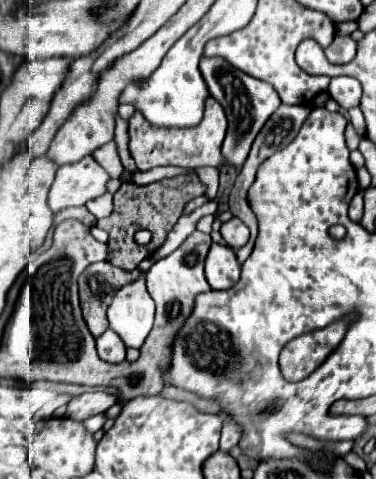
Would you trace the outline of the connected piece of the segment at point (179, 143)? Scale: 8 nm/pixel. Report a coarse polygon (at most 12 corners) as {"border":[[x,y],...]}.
{"border":[[209,97],[197,127],[129,119],[139,171],[161,165],[221,167],[223,107]]}

